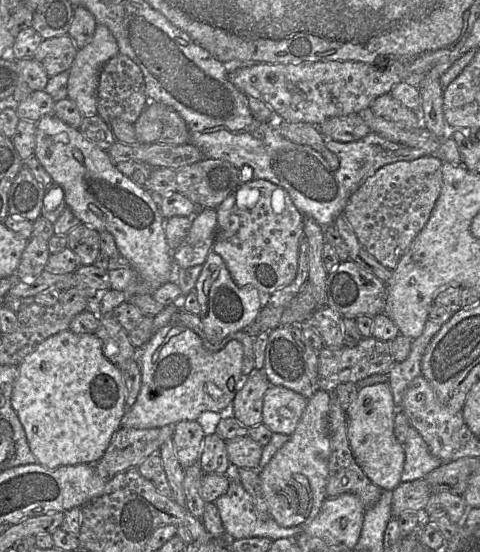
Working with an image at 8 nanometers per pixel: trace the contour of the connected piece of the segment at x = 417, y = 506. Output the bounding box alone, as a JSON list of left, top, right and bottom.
[393,478,431,518]

